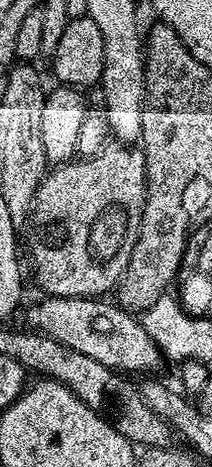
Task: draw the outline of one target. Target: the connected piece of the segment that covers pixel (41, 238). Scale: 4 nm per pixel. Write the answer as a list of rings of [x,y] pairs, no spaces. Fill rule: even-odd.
[[[119,142],[91,158],[53,167],[38,186],[26,228],[28,256],[41,293],[89,298],[111,293],[134,254],[147,193],[143,151]]]

